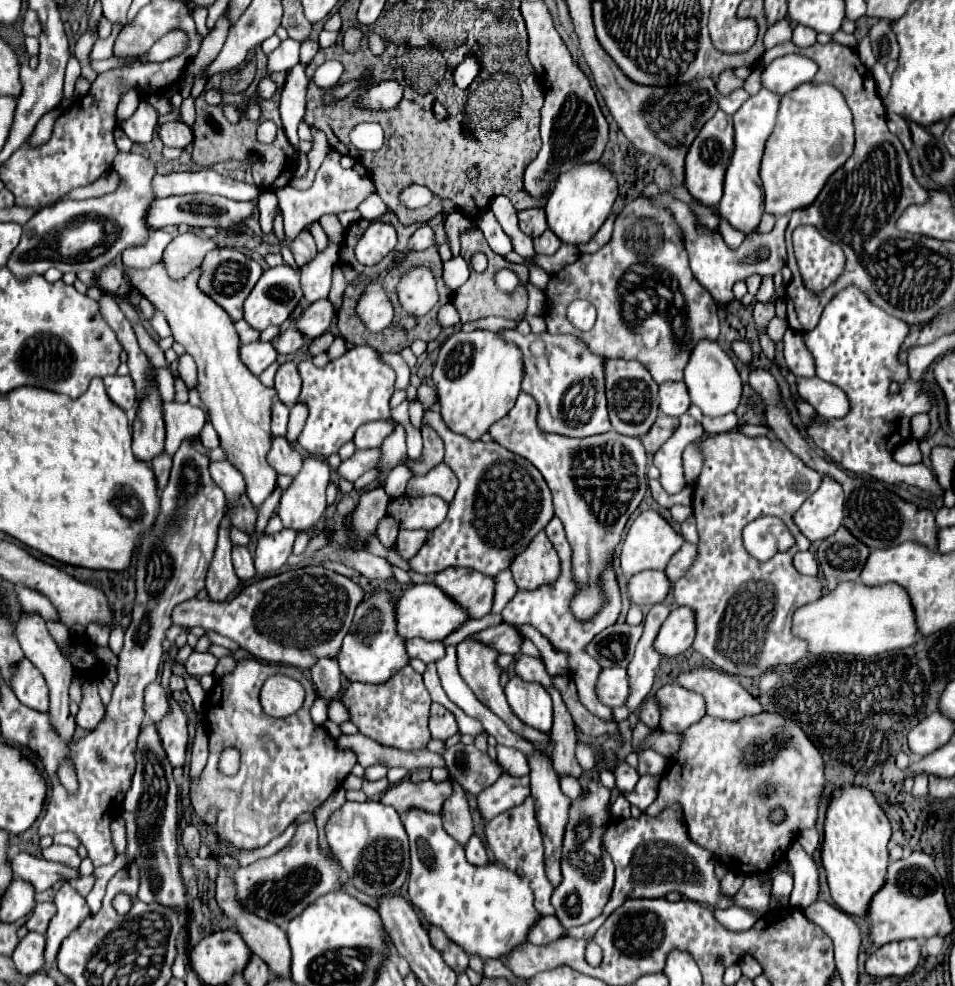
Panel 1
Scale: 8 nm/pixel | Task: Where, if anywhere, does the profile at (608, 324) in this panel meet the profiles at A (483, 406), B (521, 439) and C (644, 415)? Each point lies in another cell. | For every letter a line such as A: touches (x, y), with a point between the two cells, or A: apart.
A: apart
B: apart
C: touches (639, 363)

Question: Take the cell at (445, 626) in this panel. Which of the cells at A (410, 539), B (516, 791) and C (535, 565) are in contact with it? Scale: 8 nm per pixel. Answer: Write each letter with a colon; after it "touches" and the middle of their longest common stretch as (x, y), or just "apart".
A: apart
B: apart
C: apart

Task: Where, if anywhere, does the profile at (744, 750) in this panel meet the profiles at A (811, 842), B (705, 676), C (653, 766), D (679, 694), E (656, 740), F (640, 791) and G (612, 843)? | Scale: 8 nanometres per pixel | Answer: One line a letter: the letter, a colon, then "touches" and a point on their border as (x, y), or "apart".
A: touches (806, 829)
B: touches (734, 720)
C: touches (666, 769)
D: touches (693, 724)
E: touches (680, 746)
F: touches (656, 797)
G: touches (685, 828)

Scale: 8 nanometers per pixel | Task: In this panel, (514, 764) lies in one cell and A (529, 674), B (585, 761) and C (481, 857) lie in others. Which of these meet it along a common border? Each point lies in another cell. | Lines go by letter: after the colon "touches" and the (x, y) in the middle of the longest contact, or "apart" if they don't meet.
A: apart
B: apart
C: apart

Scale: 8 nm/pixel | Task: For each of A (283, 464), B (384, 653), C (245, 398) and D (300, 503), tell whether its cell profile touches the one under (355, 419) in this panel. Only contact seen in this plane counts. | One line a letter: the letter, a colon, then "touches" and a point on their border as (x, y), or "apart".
A: touches (300, 450)
B: apart
C: apart
D: touches (314, 456)

